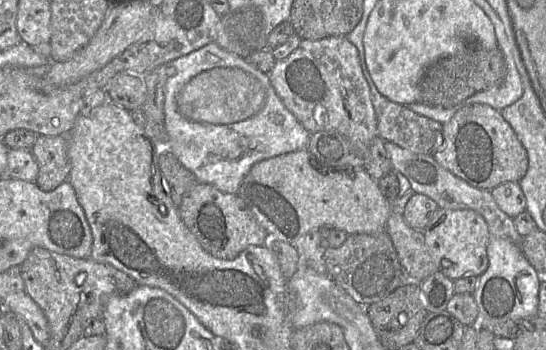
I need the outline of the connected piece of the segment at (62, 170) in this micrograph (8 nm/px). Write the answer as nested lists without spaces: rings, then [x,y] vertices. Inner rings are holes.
[[[39,135],[31,152],[38,164],[36,184],[41,190],[50,192],[68,180],[70,160],[65,135]]]

